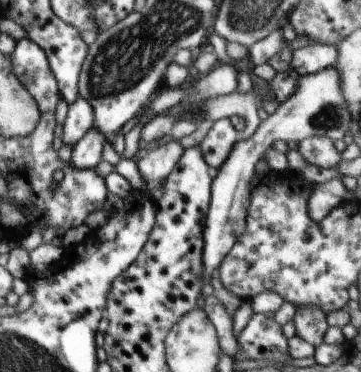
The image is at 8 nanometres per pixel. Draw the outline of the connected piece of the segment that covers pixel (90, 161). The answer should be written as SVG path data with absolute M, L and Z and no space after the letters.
M96 128L90 129L82 139L73 145L69 162L77 170L95 169L102 160L102 148L104 143L110 140Z

